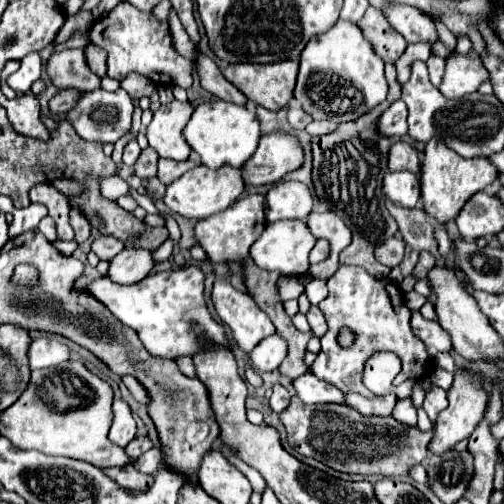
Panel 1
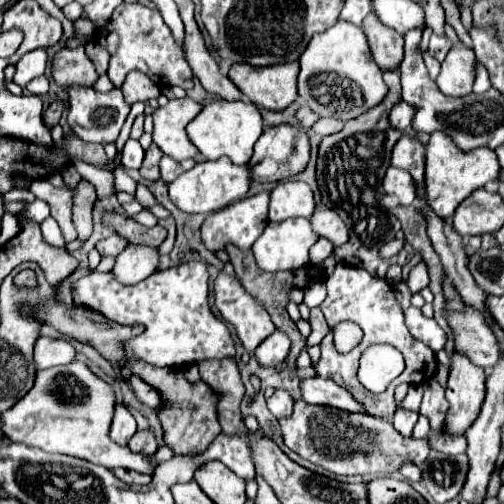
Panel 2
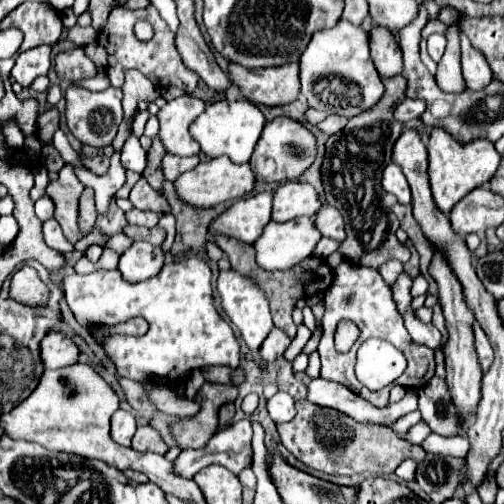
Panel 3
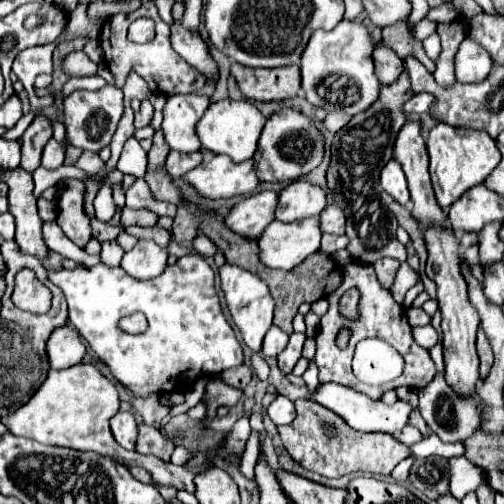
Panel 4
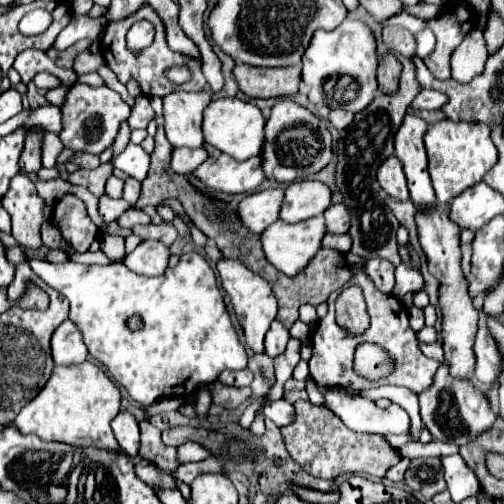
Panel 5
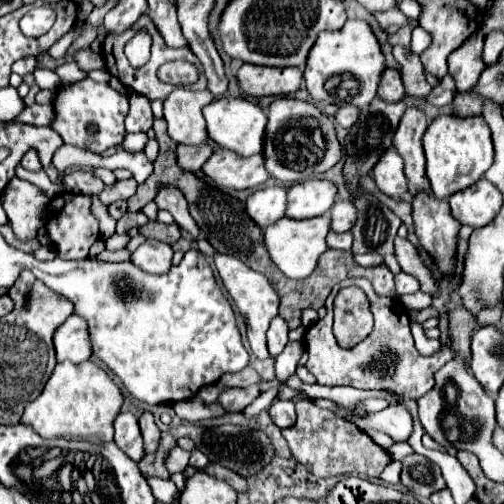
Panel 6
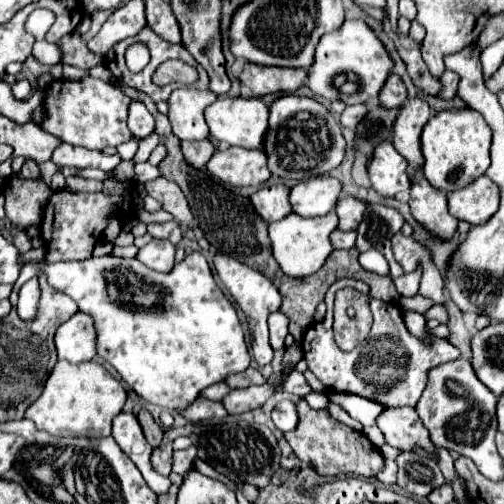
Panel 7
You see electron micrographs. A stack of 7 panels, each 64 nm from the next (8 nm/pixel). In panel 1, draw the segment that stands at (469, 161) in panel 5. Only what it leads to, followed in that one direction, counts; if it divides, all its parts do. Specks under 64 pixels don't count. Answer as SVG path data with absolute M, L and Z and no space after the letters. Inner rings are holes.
M428 142L424 150L424 162L420 170L420 182L422 182L422 202L424 212L432 216L438 224L446 224L448 220L454 220L464 204L480 190L484 190L488 184L496 180L498 172L490 164L488 158L484 160L468 160L462 156L456 156L450 148L444 148L440 142Z

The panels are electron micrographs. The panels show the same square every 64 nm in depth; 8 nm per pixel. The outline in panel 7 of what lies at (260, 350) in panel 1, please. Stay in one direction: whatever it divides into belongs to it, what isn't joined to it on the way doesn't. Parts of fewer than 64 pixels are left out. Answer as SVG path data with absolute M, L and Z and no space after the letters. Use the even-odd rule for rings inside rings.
M274 312L268 318L268 326L270 326L270 346L274 350L284 348L284 338L288 336L288 318L282 312Z

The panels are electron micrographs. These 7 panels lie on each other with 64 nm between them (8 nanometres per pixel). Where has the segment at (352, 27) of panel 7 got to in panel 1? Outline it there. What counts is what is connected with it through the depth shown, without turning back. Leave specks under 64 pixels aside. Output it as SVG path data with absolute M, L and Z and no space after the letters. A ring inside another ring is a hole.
M338 20L328 32L316 34L302 50L294 98L302 102L302 108L314 120L330 120L336 124L356 120L364 116L364 112L370 112L374 106L382 104L386 100L386 94L388 94L388 82L384 78L384 62L376 56L372 44L362 36L362 30L354 22Z

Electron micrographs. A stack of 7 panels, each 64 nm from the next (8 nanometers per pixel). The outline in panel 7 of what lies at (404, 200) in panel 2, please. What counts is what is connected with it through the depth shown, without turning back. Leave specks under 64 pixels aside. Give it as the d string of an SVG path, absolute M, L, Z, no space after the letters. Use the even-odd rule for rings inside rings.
M392 142L378 144L376 156L368 164L368 176L372 188L382 196L396 196L398 192L410 190L406 160L396 152Z

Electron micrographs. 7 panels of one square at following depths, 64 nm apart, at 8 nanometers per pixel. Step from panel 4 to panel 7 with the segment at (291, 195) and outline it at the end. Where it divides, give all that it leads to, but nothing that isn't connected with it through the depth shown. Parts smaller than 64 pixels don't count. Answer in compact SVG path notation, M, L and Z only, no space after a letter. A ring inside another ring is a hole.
M310 178L296 184L290 190L292 212L298 216L324 216L328 214L338 200L340 182L336 178Z

